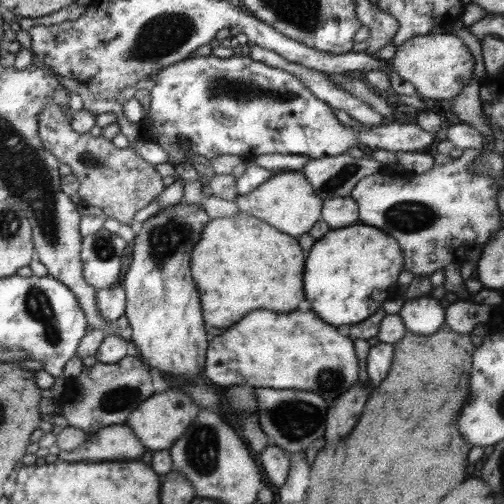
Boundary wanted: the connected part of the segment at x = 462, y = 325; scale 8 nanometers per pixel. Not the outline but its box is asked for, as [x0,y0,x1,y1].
[445,299,494,334]

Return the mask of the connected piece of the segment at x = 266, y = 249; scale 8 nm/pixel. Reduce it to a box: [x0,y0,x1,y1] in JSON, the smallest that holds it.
[191,211,304,328]

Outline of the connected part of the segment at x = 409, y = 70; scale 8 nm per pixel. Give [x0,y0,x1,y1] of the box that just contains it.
[388,33,476,100]

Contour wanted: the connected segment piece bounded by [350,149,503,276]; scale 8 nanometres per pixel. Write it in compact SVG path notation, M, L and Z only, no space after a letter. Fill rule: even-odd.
M468 149L457 159L452 158L450 163L435 162L434 167L424 174L409 173L409 176L396 178L378 172L362 178L350 192L350 197L359 203L359 222L382 228L394 236L407 257L408 270L415 276L431 276L452 262L458 266L464 266L466 262L477 262L485 245L503 228L496 199L499 185L488 176L470 174L467 170L479 153L479 150Z

